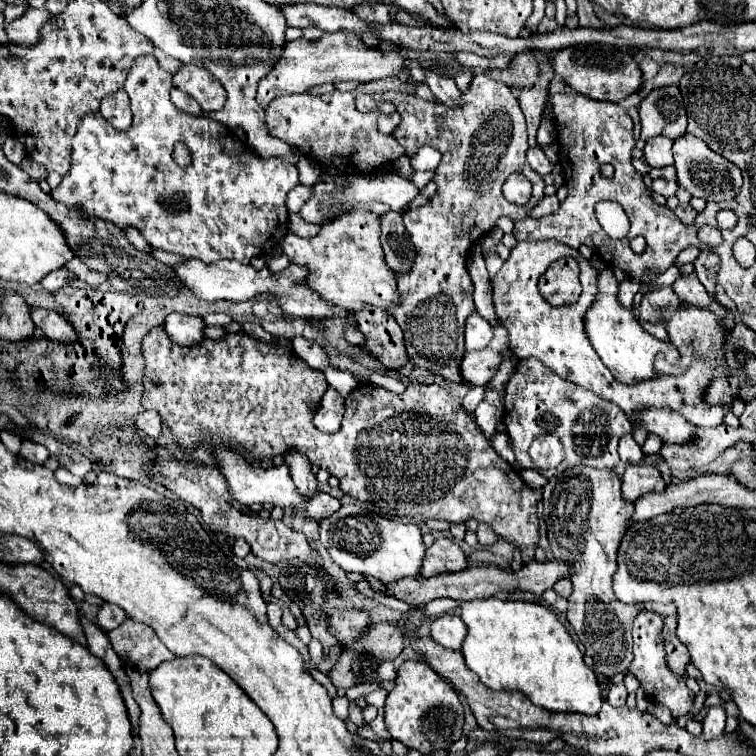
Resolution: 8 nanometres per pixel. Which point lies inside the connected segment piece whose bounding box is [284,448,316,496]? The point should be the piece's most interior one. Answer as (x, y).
(299, 465)

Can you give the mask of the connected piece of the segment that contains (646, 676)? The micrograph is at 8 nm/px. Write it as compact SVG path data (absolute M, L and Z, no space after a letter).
M642 610L638 612L636 620L634 620L634 628L632 628L632 638L634 638L634 660L628 666L628 672L634 674L648 700L654 704L662 704L666 708L670 708L672 716L684 716L690 712L694 696L690 694L690 690L682 684L682 680L678 680L668 668L666 668L666 658L664 658L664 640L662 640L662 618L660 614L652 612L652 610Z

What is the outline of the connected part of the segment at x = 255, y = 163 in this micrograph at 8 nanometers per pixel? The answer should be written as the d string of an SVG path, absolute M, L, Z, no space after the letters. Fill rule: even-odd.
M152 54L134 60L124 82L124 90L132 102L132 126L120 132L102 120L100 114L86 116L74 136L70 172L62 178L60 186L52 190L52 196L66 206L80 206L86 214L108 220L120 228L138 228L152 248L184 258L198 258L206 264L224 258L248 264L254 256L264 256L286 236L288 210L284 200L288 190L298 184L298 170L282 160L256 156L248 146L238 142L232 130L226 130L210 118L176 110L170 102L170 88L172 74L162 70ZM178 140L192 152L192 164L186 168L176 166L172 160L172 148Z

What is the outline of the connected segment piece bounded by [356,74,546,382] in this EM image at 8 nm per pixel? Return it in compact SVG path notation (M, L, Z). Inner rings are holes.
M474 74L468 90L462 92L462 106L454 106L454 108L448 108L440 100L424 100L418 94L406 94L406 92L360 94L356 98L356 104L358 104L358 110L368 112L368 110L374 110L376 102L382 102L382 100L394 102L396 110L402 116L402 122L398 130L394 132L394 138L398 140L398 144L404 146L406 156L412 158L422 146L434 146L442 154L442 160L438 168L434 170L434 178L432 178L432 182L436 184L436 194L428 200L428 204L416 210L402 212L408 238L412 240L416 248L416 256L412 260L410 272L404 272L404 274L394 272L400 300L388 312L400 324L404 332L408 356L418 368L426 368L432 374L438 374L450 382L462 382L458 380L458 360L462 360L464 356L464 322L474 312L474 298L472 298L474 284L466 270L470 248L486 232L494 230L502 216L508 216L512 220L526 218L530 210L544 197L546 185L540 178L540 174L536 174L526 162L526 150L530 148L526 140L526 120L520 110L518 98L512 94L512 90L504 82L498 82L486 74ZM436 114L442 116L442 128L436 128L436 122L434 122ZM512 172L522 172L532 184L532 195L522 208L518 208L516 204L510 204L502 196L502 184L506 176L510 176Z

